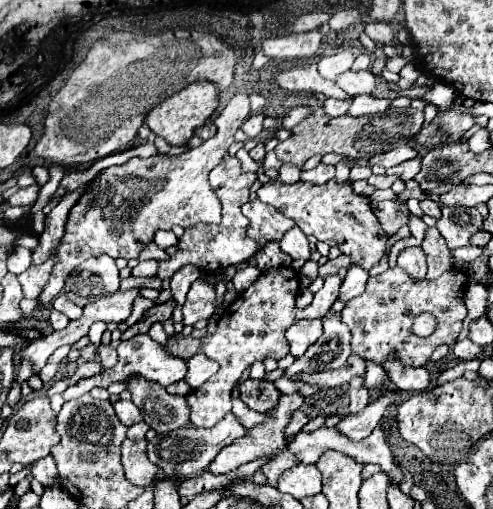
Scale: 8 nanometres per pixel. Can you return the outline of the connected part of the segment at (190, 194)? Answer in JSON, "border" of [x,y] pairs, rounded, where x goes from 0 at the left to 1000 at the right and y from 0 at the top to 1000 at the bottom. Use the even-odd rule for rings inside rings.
{"border":[[[475,187],[462,206],[454,210],[454,218],[434,234],[442,261],[426,273],[418,273],[406,289],[385,293],[377,305],[312,305],[300,312],[288,308],[268,308],[247,324],[231,324],[219,328],[211,336],[203,336],[178,363],[174,375],[162,383],[162,391],[154,395],[154,403],[142,411],[138,418],[138,434],[134,434],[134,454],[126,466],[122,485],[114,489],[114,521],[105,528],[101,552],[89,564],[85,580],[81,580],[81,595],[101,595],[122,568],[130,564],[134,544],[162,521],[170,517],[178,505],[199,505],[199,501],[223,501],[227,509],[235,505],[252,505],[252,509],[268,509],[280,505],[280,497],[312,470],[312,458],[333,450],[345,454],[353,442],[365,442],[373,450],[394,446],[398,438],[446,438],[450,430],[450,407],[446,395],[438,391],[426,360],[422,360],[422,340],[446,320],[446,312],[458,305],[462,289],[475,281],[475,261],[479,253],[507,230],[507,198],[503,187]]]}

